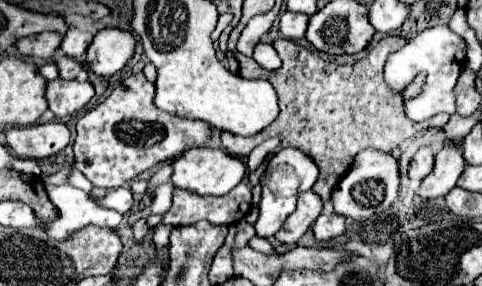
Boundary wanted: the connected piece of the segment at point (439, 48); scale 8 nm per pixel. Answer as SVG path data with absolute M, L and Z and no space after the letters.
M442 24L420 32L418 36L410 38L400 50L392 52L384 66L384 78L392 90L400 92L418 72L424 72L427 75L427 84L423 85L422 92L418 96L411 101L403 98L406 116L414 122L422 122L432 118L434 114L456 112L452 88L464 64L466 64L466 42L458 34L454 34L448 26Z

